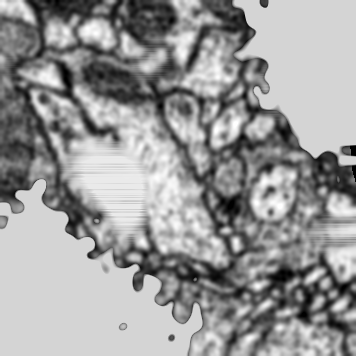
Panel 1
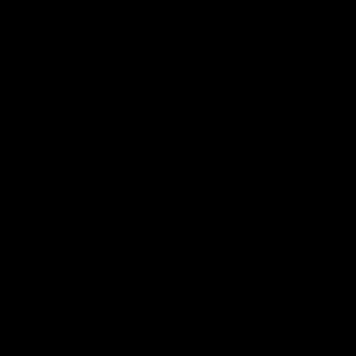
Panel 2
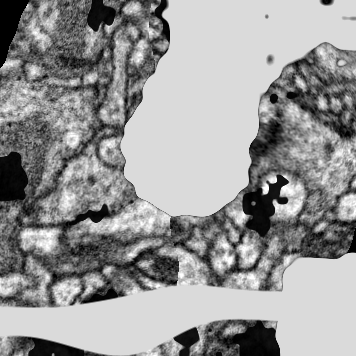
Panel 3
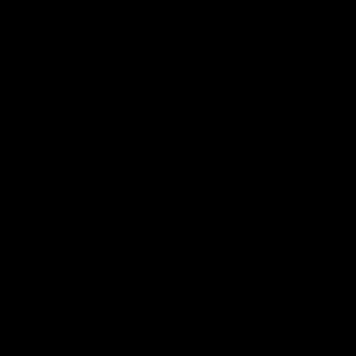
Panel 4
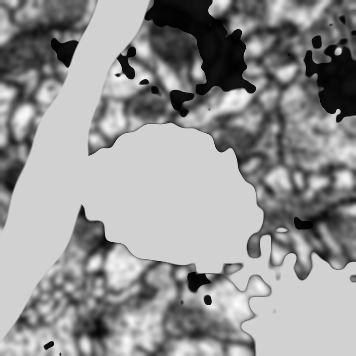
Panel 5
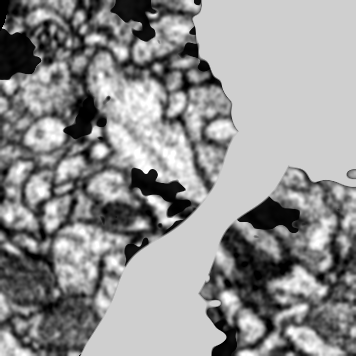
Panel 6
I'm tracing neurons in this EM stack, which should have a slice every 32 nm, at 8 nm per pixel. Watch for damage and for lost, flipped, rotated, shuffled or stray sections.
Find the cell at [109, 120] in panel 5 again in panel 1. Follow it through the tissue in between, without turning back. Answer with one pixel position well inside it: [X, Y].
[210, 110]

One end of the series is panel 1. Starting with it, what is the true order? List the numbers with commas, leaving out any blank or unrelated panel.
1, 3, 6, 5

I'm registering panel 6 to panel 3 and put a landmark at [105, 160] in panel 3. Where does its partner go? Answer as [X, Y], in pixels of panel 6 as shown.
[299, 189]

